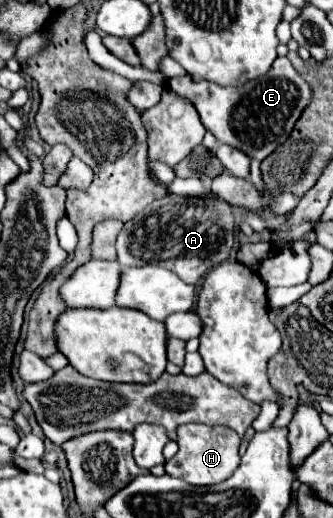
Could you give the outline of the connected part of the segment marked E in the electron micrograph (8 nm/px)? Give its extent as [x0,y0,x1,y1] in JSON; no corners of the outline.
[167,58,311,162]

